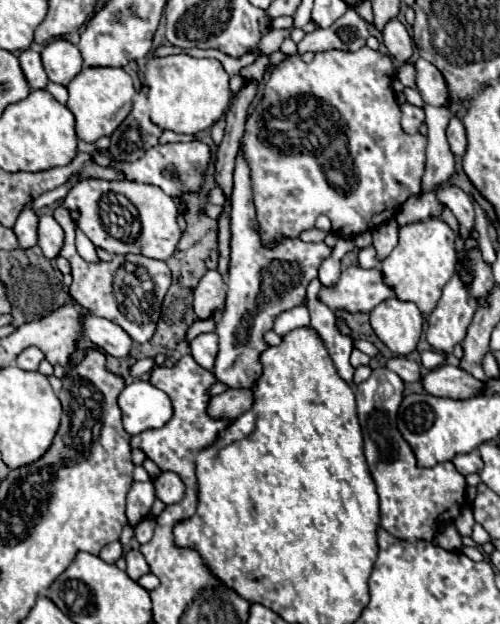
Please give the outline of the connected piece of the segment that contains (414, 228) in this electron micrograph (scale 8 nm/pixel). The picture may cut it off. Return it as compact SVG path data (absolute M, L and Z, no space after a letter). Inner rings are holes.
M427 219L419 223L403 225L399 231L399 245L389 257L381 261L383 283L389 285L397 299L415 303L425 315L429 315L441 299L441 289L455 273L455 233L441 219Z

